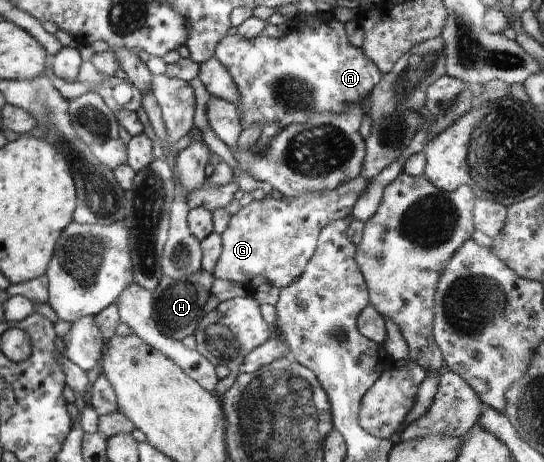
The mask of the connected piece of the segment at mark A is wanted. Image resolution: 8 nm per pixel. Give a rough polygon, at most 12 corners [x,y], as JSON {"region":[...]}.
{"region":[[336,19],[215,57],[243,130],[362,105],[384,74]]}

